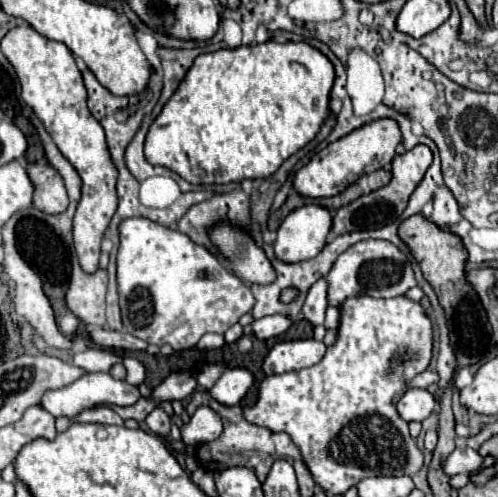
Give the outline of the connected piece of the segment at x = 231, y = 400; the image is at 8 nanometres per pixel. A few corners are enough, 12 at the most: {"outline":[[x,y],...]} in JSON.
{"outline":[[228,368],[210,388],[226,406],[242,400],[254,384],[246,368]]}

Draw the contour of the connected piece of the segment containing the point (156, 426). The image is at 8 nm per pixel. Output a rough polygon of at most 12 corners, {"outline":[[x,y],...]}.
{"outline":[[156,408],[146,424],[154,434],[170,436],[170,416]]}

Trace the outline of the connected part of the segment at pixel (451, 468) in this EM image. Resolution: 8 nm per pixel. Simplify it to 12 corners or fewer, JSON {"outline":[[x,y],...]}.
{"outline":[[456,448],[444,462],[450,476],[482,470],[482,456]]}

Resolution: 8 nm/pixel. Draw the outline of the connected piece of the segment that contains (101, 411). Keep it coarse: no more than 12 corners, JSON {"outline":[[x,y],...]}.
{"outline":[[100,406],[84,410],[78,422],[124,424],[114,410]]}

